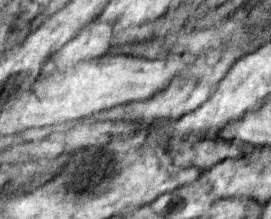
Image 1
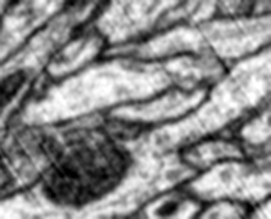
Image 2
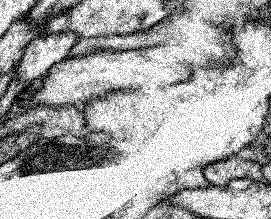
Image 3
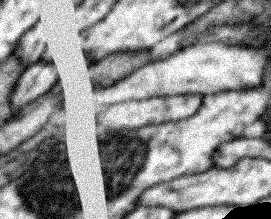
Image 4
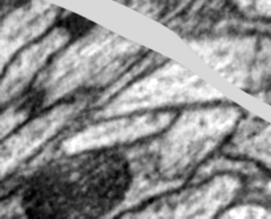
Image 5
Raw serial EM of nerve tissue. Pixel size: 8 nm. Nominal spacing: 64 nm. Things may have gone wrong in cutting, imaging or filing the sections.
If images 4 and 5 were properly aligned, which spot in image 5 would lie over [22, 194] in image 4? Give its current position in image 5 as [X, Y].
[30, 203]

